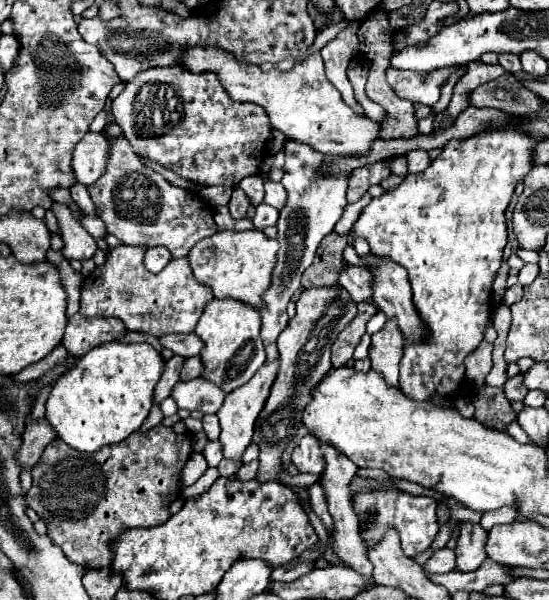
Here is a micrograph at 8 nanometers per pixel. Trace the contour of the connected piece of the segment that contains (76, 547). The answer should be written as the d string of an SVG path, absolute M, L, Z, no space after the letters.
M163 424L147 432L133 432L133 436L93 454L75 452L65 442L61 442L61 438L55 438L51 444L47 444L41 460L31 470L33 486L25 500L27 506L33 508L41 520L45 520L47 536L71 562L83 568L107 568L113 562L113 550L109 546L115 536L121 536L131 528L153 528L169 520L169 504L181 496L179 474L189 456L191 434L175 434Z

